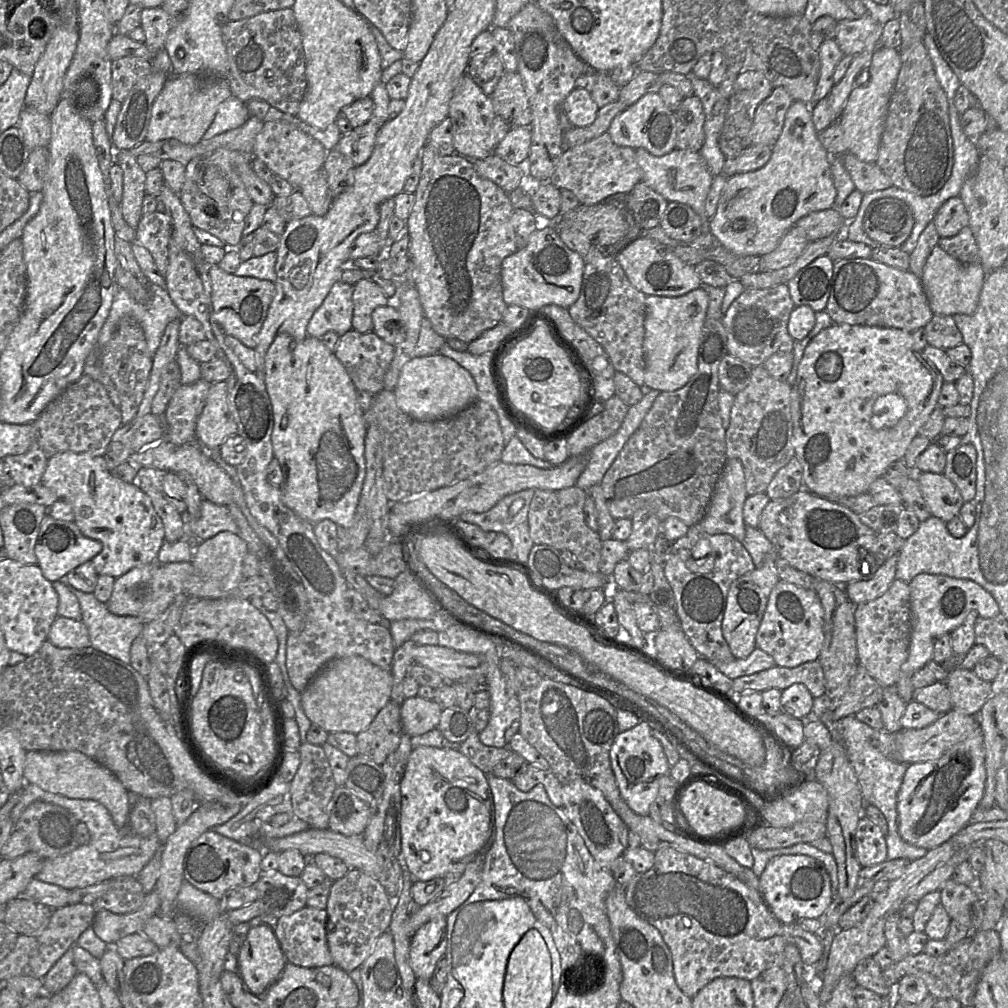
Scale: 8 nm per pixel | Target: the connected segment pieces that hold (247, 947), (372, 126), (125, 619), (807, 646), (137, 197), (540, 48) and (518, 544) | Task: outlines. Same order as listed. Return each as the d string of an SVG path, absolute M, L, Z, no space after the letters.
M259 919L249 922L251 927L237 955L237 973L250 993L262 996L288 962L274 931Z
M379 82L371 93L374 111L364 125L354 128L351 132L341 135L335 149L350 158L356 166L364 164L372 155L376 137L389 118L391 98L384 83Z
M70 588L79 601L82 622L87 627L91 646L130 664L131 645L141 634L146 621L135 616L113 614L93 593Z
M780 580L772 589L756 633L756 648L769 654L776 666L794 668L818 659L823 641L824 611L814 590Z
M130 150L114 152L114 160L123 172L123 194L120 202L122 215L127 224L136 229L142 214L142 202L146 195L146 174Z
M533 1L527 3L510 20L508 29L513 35L518 69L532 113L532 139L525 173L538 182L549 181L564 151L560 125L562 103L576 87L579 76L591 71L559 32L553 18Z
M528 488L513 494L509 494L500 499L491 509L486 512L465 512L458 519L476 524L485 531L501 532L511 541L516 558L522 562L528 563L528 558L534 542L529 534L528 511L530 502L535 489Z

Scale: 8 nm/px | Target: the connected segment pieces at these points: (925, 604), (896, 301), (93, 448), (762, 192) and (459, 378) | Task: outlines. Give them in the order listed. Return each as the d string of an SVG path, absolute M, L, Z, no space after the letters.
M921 573L909 583L912 631L908 657L902 664L900 676L894 689L905 703L913 699L912 675L932 660L934 643L943 634L957 628L972 610L980 617L992 618L1000 614L999 606L993 596L979 584L969 579L957 579L942 574Z
M872 258L834 261L831 294L825 310L836 324L897 328L909 333L924 328L934 316L919 277Z
M83 374L47 405L34 425L37 443L48 457L62 452L103 456L112 436L122 425L121 411L113 404L103 384Z
M794 100L786 112L782 132L773 145L770 160L762 168L728 177L715 215L709 219L710 232L730 252L738 256L763 256L773 252L784 235L804 216L834 207L837 196L832 174L831 155L818 139L811 106Z
M441 354L416 357L408 361L400 372L393 392L397 406L418 421L453 417L478 399L472 375L454 360Z

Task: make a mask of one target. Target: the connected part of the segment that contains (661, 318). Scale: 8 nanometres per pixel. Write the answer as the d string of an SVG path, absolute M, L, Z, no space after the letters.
M694 289L681 296L646 295L643 350L645 357L644 384L659 391L682 388L697 372L700 337L707 316L709 296L702 289Z

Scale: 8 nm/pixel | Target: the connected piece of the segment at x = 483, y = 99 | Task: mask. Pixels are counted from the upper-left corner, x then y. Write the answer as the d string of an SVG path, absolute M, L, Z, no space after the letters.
M465 74L456 87L449 105L448 118L452 123L455 154L470 161L484 159L494 154L494 149L499 143L494 131L496 116L490 96L486 95L468 74Z

